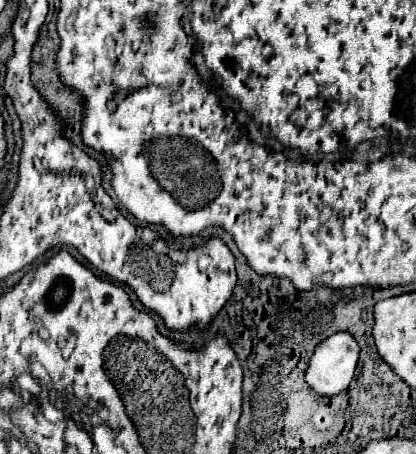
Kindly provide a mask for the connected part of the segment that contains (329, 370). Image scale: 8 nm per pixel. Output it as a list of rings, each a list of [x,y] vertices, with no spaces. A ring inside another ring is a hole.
[[[346,331],[334,333],[322,343],[318,343],[310,365],[304,373],[306,383],[318,395],[338,395],[342,393],[356,371],[360,347],[354,337]]]

